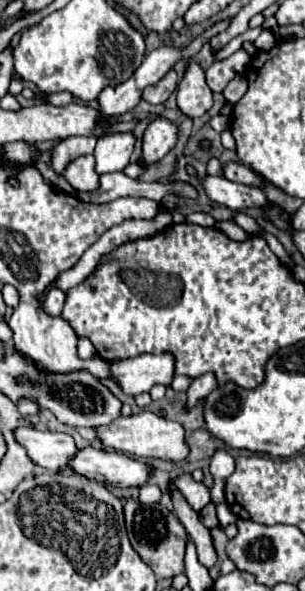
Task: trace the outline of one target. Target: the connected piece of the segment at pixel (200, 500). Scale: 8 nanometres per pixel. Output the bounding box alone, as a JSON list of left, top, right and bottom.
[171,474,211,512]

